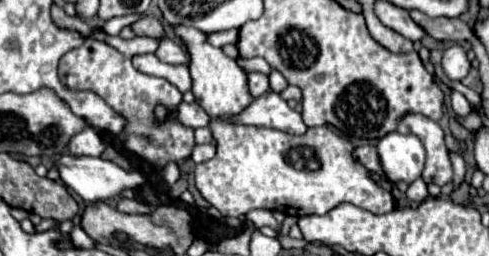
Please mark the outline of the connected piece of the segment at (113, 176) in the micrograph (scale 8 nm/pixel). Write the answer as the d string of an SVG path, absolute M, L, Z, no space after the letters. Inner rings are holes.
M66 154L58 160L58 170L64 184L72 188L86 202L100 202L100 200L114 198L114 196L120 196L124 190L136 190L146 182L146 178L140 172L124 170L118 164L104 158L76 158Z

